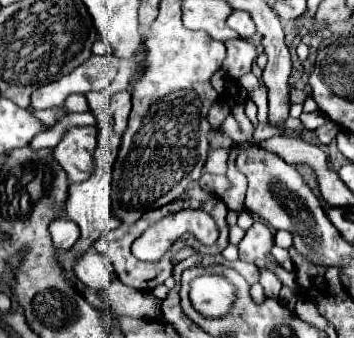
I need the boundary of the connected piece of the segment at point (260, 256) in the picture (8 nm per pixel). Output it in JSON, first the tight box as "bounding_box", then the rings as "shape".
{"bounding_box":[239,220,295,278],"shape":[[[255,220],[255,224],[247,230],[245,238],[239,242],[239,258],[245,262],[253,262],[259,268],[273,270],[279,278],[295,278],[293,272],[277,268],[267,260],[271,248],[273,248],[273,232],[269,230],[267,224]]]}

